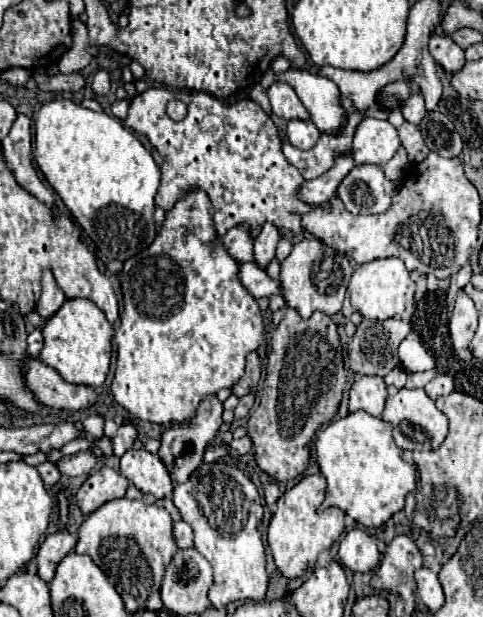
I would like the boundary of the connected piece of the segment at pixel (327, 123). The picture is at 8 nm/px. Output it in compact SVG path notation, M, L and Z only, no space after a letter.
M296 68L279 74L273 74L273 71L268 69L263 74L260 84L268 89L274 79L290 84L296 90L298 98L310 112L312 122L318 126L320 132L336 134L340 130L346 118L346 110L340 106L338 86L330 78Z

